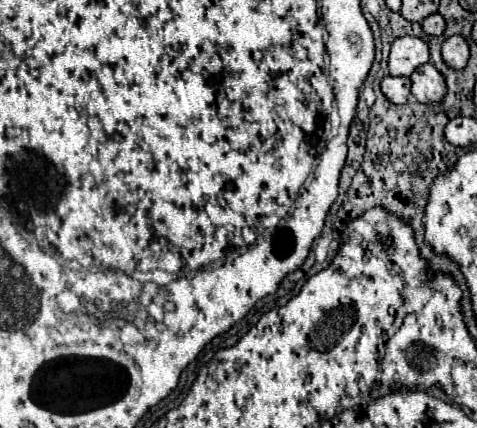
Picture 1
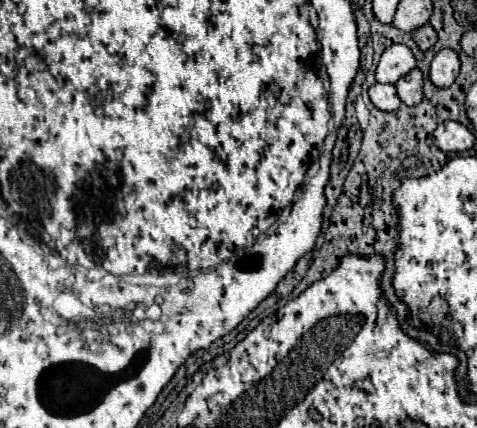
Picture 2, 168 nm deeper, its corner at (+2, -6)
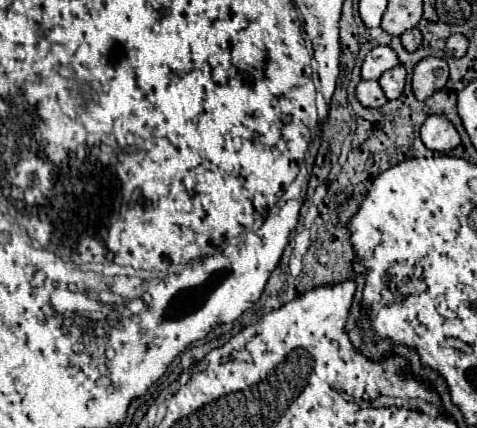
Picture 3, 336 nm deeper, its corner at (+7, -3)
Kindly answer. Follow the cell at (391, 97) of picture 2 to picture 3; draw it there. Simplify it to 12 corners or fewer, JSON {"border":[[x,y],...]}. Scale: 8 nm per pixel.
{"border":[[359,81],[355,97],[363,107],[381,107],[387,97],[377,81]]}

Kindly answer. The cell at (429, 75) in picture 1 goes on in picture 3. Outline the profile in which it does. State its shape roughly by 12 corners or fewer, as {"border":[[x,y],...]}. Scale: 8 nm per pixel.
{"border":[[405,69],[385,71],[379,85],[387,99],[397,99],[405,87]]}

